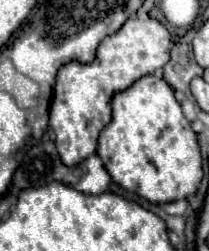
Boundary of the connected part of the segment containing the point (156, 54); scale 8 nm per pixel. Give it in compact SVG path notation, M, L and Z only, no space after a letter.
M128 18L118 32L106 36L98 46L98 56L90 64L70 62L58 70L54 98L50 104L50 126L56 134L56 150L66 166L76 166L96 152L100 130L110 122L110 100L116 92L132 86L138 78L154 74L170 58L170 34L158 20Z

